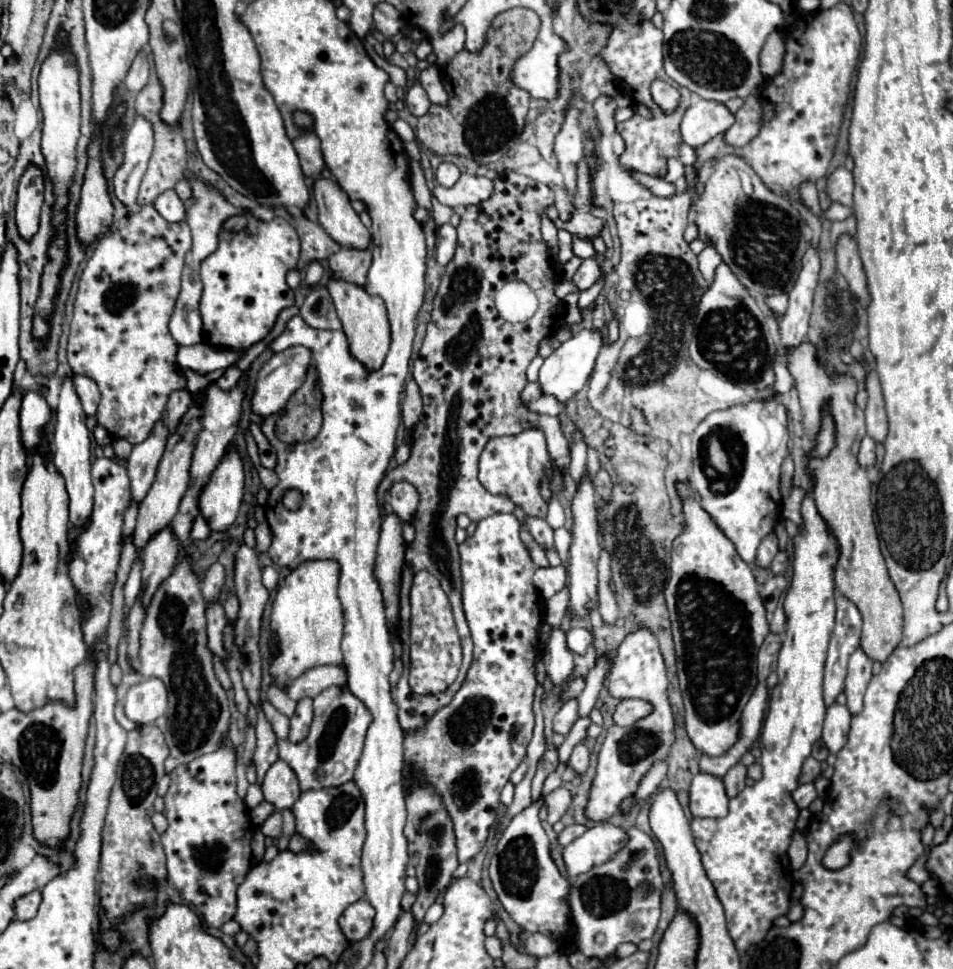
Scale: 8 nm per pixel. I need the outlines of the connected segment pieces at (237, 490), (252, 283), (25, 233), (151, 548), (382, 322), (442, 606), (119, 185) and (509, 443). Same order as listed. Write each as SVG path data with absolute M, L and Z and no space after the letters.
M229 449L199 497L201 515L213 531L225 531L235 523L243 499L243 479L241 457Z
M251 211L233 215L225 219L219 231L219 247L205 263L201 263L201 281L203 292L199 311L203 321L203 339L219 349L249 349L257 341L265 339L273 329L281 309L293 305L293 291L285 283L285 277L291 269L297 267L300 255L300 240L297 231L283 217L273 221L261 221Z
M29 165L19 181L19 195L15 207L15 223L23 239L31 239L39 229L39 211L43 205L43 173Z
M171 529L157 533L141 553L143 571L141 571L141 605L149 607L157 587L173 573L177 555L181 551L179 541L173 537Z
M331 279L327 289L333 297L337 315L343 323L343 333L349 341L351 355L357 361L361 361L369 371L377 371L383 365L385 355L387 355L389 345L391 345L391 327L389 327L387 309L385 309L383 299L369 295L363 287L357 287L353 283L347 283L347 281L341 281L341 279Z
M419 571L411 587L411 673L409 685L419 695L433 695L445 691L457 677L461 667L461 643L449 599L441 583L429 573Z
M137 117L125 137L125 155L123 163L113 177L115 197L127 207L135 207L139 183L145 175L149 157L153 151L153 129L151 123L143 117Z
M525 429L511 437L493 437L487 441L479 457L479 481L493 495L509 497L517 507L523 509L525 517L547 517L547 501L541 497L541 483L549 479L553 461L547 451L545 435L541 429Z

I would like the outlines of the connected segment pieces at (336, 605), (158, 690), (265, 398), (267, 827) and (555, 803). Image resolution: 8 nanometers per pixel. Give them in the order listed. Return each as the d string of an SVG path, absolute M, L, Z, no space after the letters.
M309 561L291 571L279 587L271 609L271 631L275 635L271 677L279 687L285 687L301 673L317 665L343 665L343 609L337 597L339 565L335 561Z
M145 679L133 685L125 697L125 715L137 723L147 725L167 711L167 691L161 679Z
M289 347L281 353L275 353L257 373L257 381L255 381L255 393L251 397L251 409L253 413L257 413L259 417L269 417L277 411L283 409L283 405L287 403L287 399L301 387L301 383L305 381L307 375L307 365L311 361L311 351L305 347Z
M275 811L265 819L265 823L261 825L261 831L263 831L263 835L277 839L277 837L281 837L281 825L283 825L281 811Z
M559 787L559 789L555 789L553 793L547 795L545 803L547 803L547 807L549 807L549 817L547 817L547 821L549 821L551 825L555 825L555 823L561 819L561 815L567 811L567 807L571 805L571 795L569 795L567 789Z

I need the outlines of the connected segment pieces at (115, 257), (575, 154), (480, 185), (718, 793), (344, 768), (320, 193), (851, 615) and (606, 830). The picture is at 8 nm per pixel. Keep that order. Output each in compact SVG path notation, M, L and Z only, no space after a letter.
M143 205L141 211L129 215L123 229L97 243L81 273L67 343L67 361L75 375L85 375L97 383L101 401L95 419L113 439L129 439L131 445L145 441L151 435L153 425L163 419L169 395L187 385L175 363L179 345L169 335L167 323L179 295L179 277L189 247L191 235L185 221L169 223L153 205Z
M571 109L565 113L565 123L555 139L555 155L559 159L559 171L565 179L565 189L575 193L577 189L577 163L583 157L583 135L577 123L579 111Z
M463 173L459 181L445 189L437 185L433 189L433 195L439 203L449 205L449 207L467 207L467 205L477 205L493 193L493 181L487 177L477 177L477 175L467 175Z
M699 773L689 789L689 811L693 817L725 817L729 797L723 779Z
M327 687L325 691L321 691L321 695L317 695L313 699L313 709L315 709L315 717L313 717L311 731L301 743L291 743L289 739L279 739L277 741L279 759L285 761L295 771L301 791L337 787L337 785L343 785L343 783L351 781L353 771L355 771L355 767L359 763L359 757L361 757L361 751L363 751L363 741L365 741L367 727L373 721L369 709L347 687Z
M333 179L315 181L315 201L319 209L319 225L335 243L349 249L369 247L369 229L359 221L347 193Z
M837 595L837 623L831 635L827 665L825 665L825 705L835 703L835 697L845 689L847 661L849 655L859 649L861 637L861 615L857 607L843 595Z
M599 823L563 849L563 861L569 877L577 877L591 867L609 861L627 843L627 833L611 823Z

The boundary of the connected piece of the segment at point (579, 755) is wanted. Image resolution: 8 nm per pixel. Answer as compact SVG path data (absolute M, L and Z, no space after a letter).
M577 745L571 753L571 759L569 759L569 767L577 773L577 775L583 775L589 767L589 749L585 745Z

